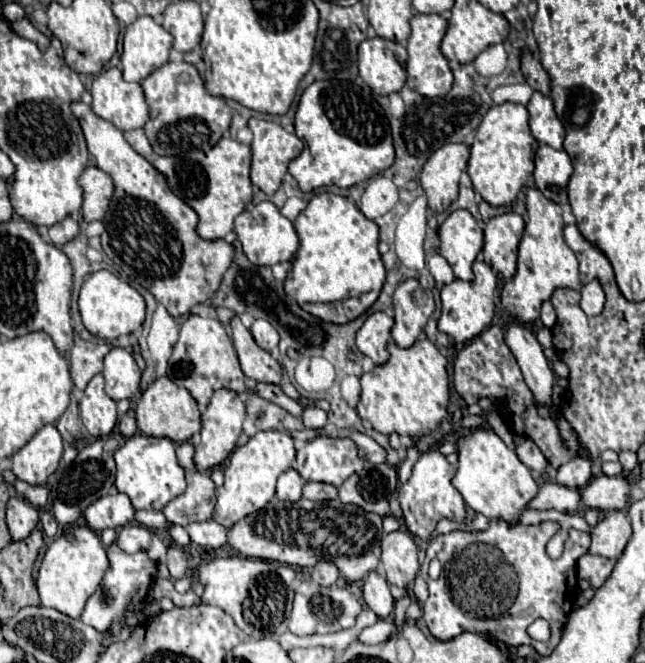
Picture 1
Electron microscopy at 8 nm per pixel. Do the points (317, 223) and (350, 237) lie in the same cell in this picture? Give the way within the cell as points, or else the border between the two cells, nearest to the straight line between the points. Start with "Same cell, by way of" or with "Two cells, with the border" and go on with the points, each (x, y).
Same cell, by way of (334, 221)

